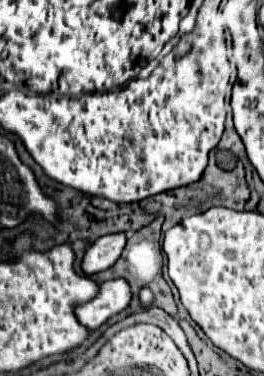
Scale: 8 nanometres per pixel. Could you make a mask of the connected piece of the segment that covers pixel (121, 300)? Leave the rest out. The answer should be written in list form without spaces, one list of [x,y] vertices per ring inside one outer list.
[[[125,278],[107,280],[101,284],[99,296],[95,296],[95,300],[87,304],[81,304],[79,308],[75,308],[75,312],[81,324],[87,324],[87,328],[95,330],[103,326],[111,316],[123,312],[131,304],[131,300],[131,284]]]

